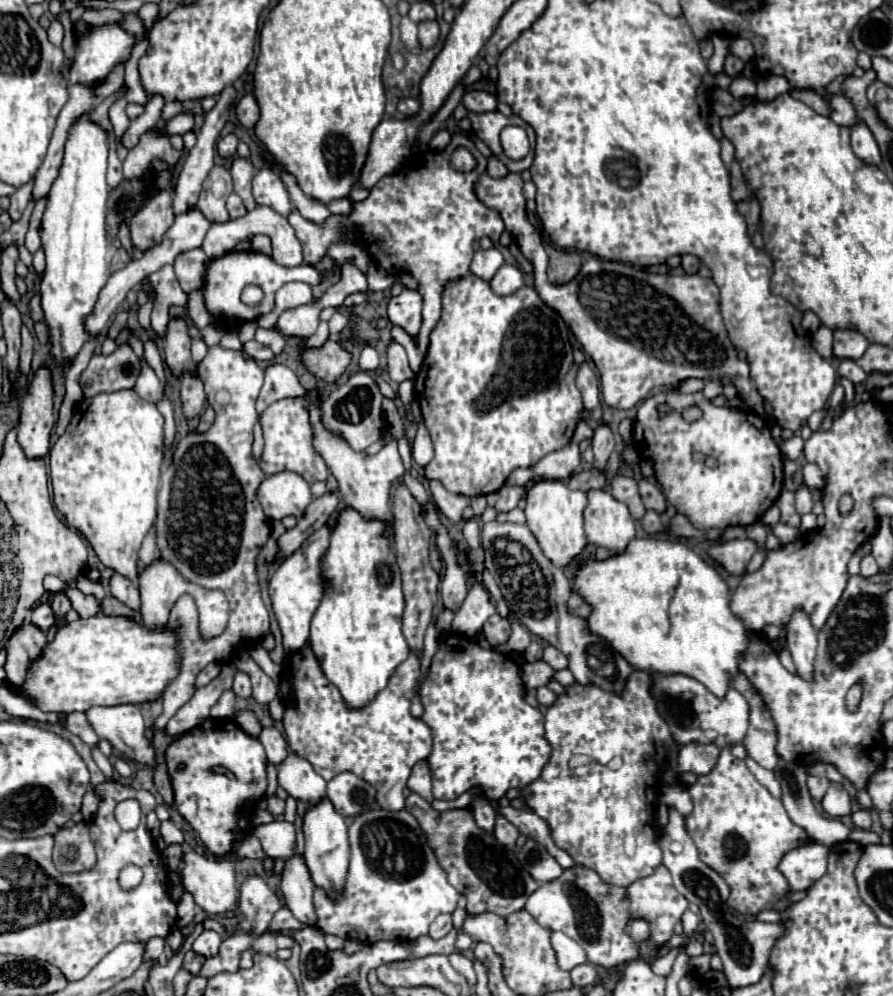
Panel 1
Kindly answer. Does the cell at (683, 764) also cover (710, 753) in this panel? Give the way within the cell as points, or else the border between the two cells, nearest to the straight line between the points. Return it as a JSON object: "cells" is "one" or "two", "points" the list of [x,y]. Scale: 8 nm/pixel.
{"cells":"one","points":[[709,750]]}

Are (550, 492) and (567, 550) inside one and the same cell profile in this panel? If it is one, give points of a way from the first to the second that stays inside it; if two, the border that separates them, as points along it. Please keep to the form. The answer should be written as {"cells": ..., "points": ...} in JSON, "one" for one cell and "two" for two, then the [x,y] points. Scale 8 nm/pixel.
{"cells":"one","points":[[556,522]]}

